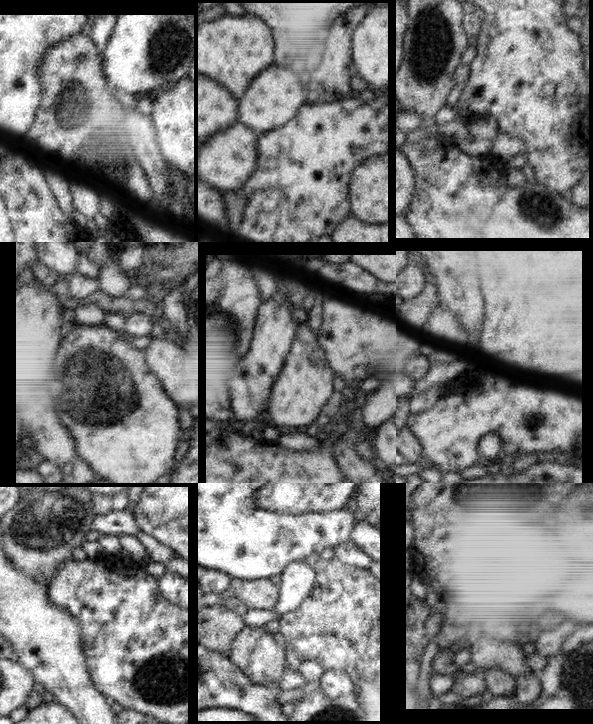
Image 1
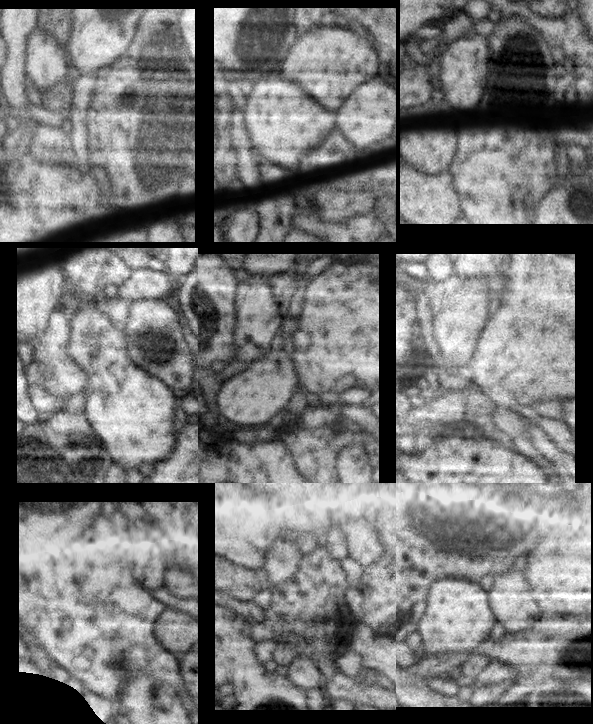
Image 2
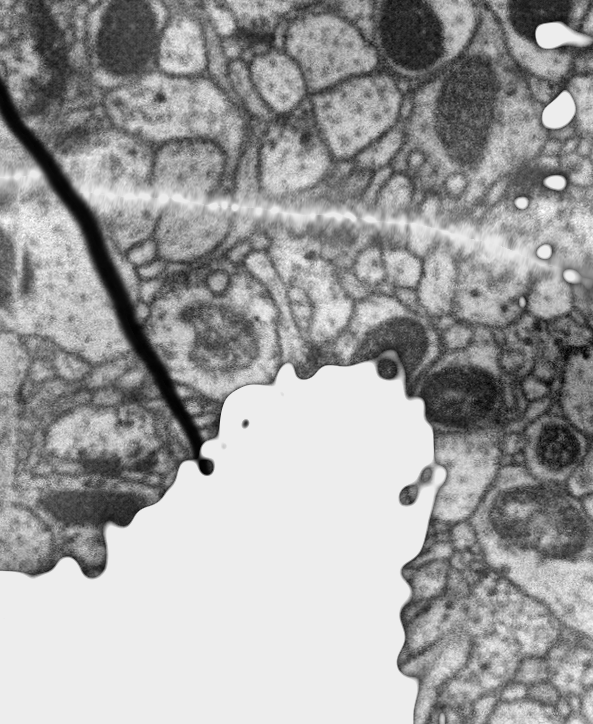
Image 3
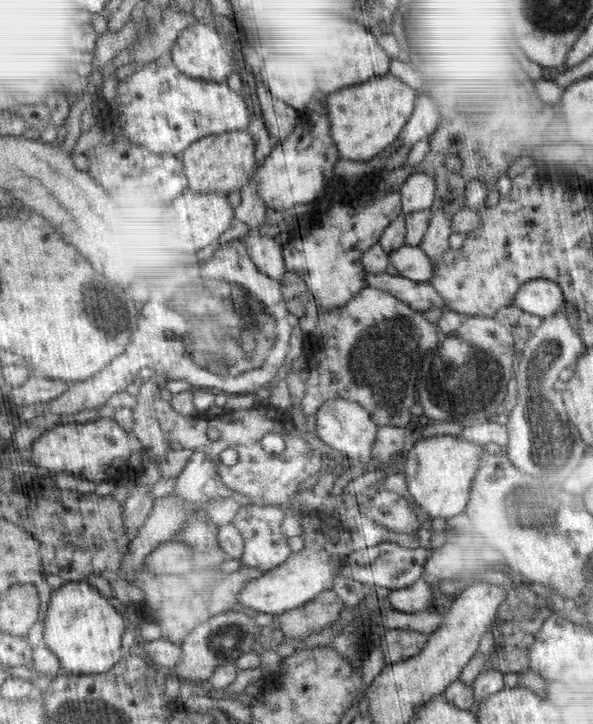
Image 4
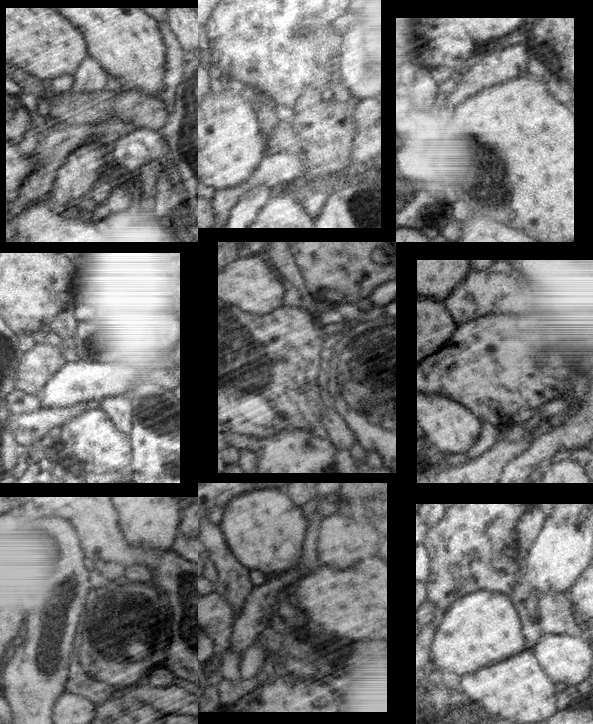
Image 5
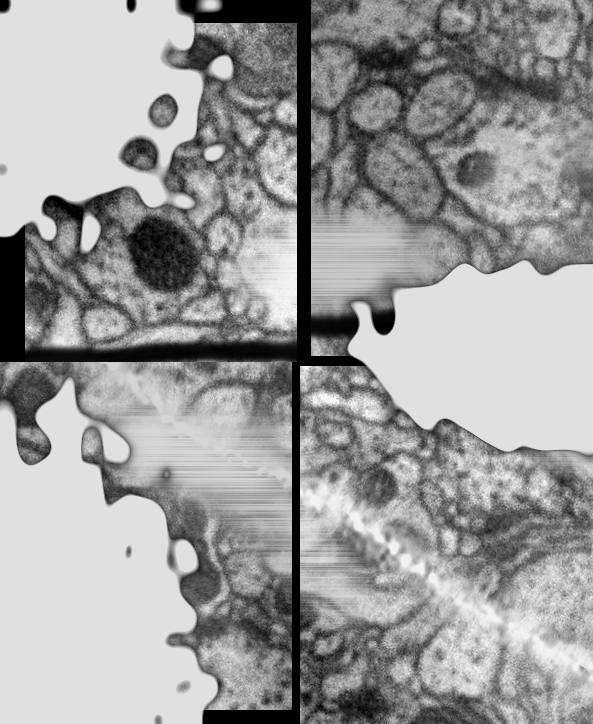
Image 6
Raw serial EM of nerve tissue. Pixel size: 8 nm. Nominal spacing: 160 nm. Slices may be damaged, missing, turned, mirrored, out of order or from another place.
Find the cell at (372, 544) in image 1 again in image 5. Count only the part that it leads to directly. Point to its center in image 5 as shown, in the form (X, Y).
(210, 612)

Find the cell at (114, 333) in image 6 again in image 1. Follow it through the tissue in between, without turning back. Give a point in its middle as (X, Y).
(57, 254)

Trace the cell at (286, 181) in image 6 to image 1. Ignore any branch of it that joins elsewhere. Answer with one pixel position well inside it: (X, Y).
(187, 124)

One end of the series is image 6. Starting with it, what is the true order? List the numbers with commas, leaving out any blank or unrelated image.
6, 5, 4, 3, 2, 1

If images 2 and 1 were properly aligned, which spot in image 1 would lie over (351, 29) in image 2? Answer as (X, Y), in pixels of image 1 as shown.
(246, 19)

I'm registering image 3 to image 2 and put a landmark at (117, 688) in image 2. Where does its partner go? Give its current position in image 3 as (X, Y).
(421, 716)

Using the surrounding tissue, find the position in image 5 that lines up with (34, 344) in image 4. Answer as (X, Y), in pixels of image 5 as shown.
(540, 122)

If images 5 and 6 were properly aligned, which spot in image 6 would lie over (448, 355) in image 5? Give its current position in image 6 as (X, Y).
(448, 164)

